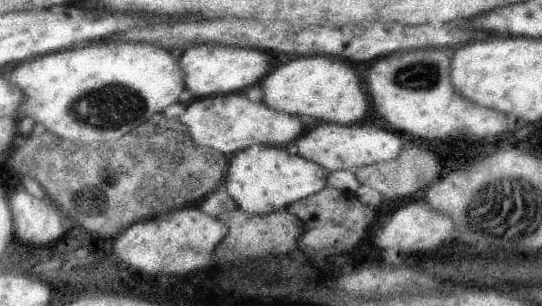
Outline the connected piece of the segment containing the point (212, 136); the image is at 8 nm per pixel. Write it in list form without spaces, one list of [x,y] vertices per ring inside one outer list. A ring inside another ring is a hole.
[[[230,93],[193,99],[185,105],[184,114],[178,119],[187,128],[191,139],[197,145],[223,153],[227,158],[252,145],[285,147],[295,141],[306,128],[298,116],[268,108],[262,100],[250,102],[244,94]]]

